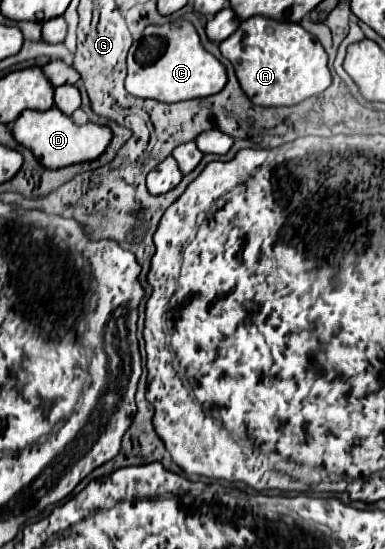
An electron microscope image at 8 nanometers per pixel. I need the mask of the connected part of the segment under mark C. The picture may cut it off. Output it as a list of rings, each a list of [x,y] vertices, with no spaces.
[[[177,19],[167,25],[149,25],[141,39],[133,43],[127,55],[125,89],[133,97],[155,99],[161,103],[177,103],[195,97],[209,97],[219,93],[227,83],[225,67],[203,49],[195,27]]]

